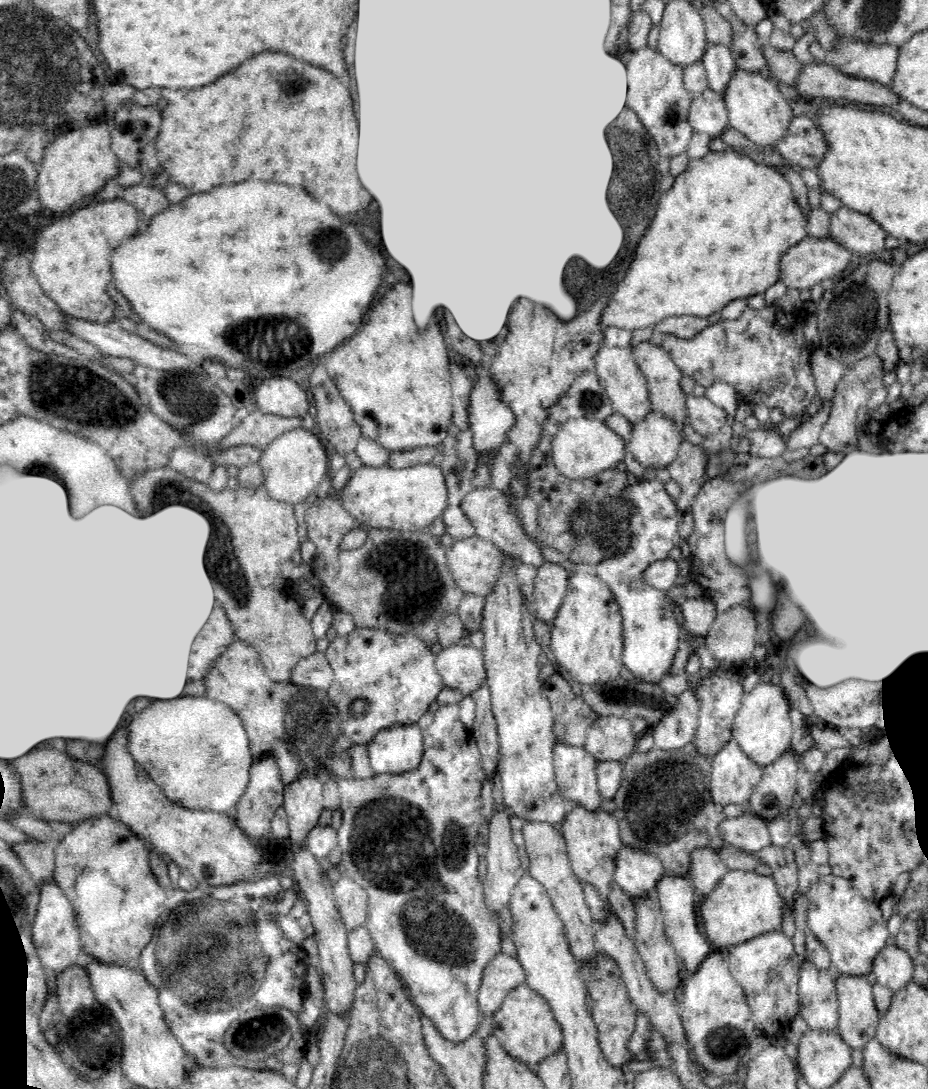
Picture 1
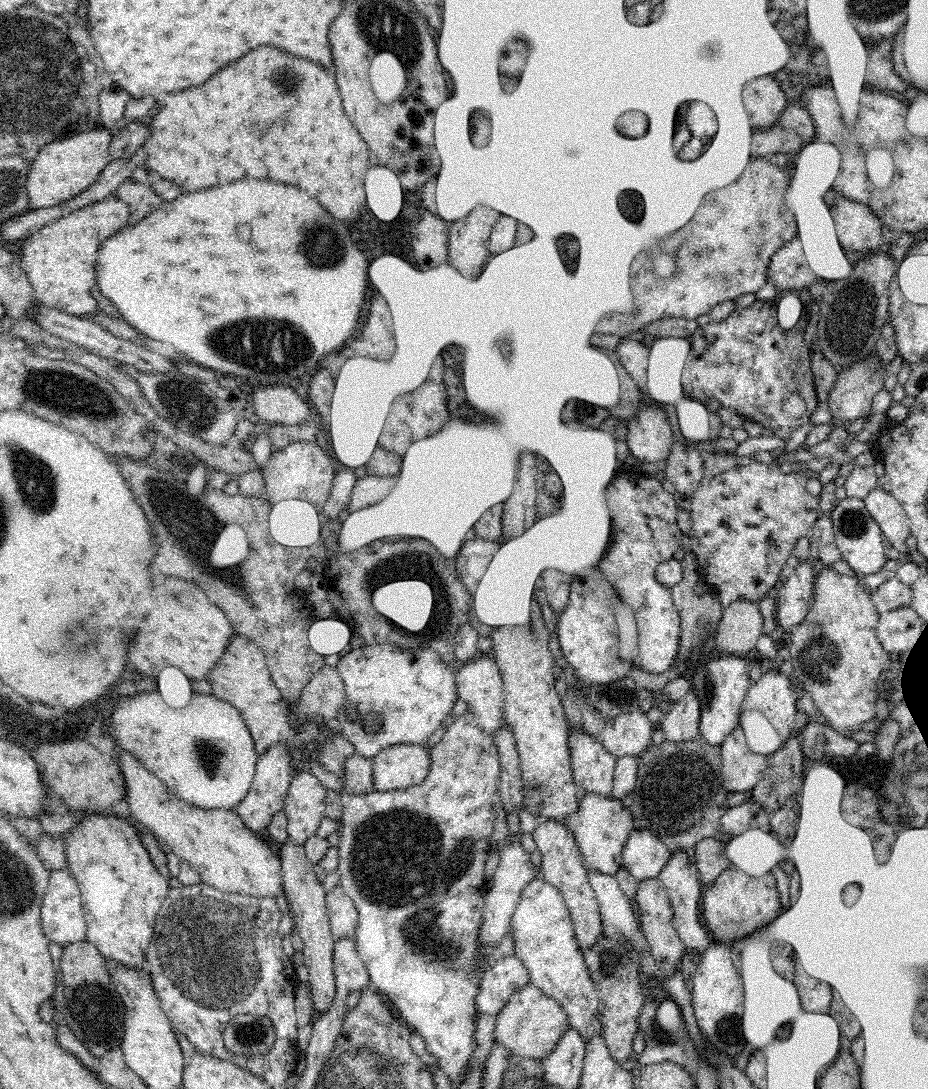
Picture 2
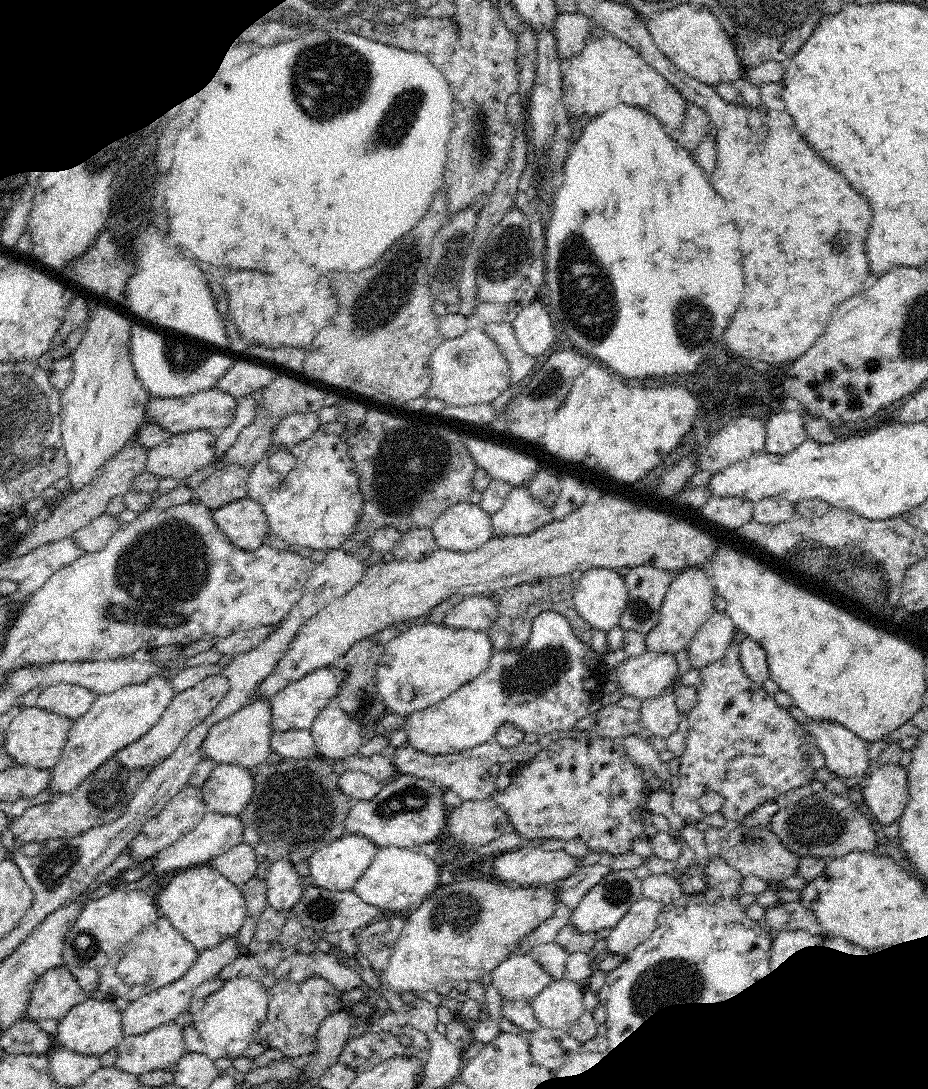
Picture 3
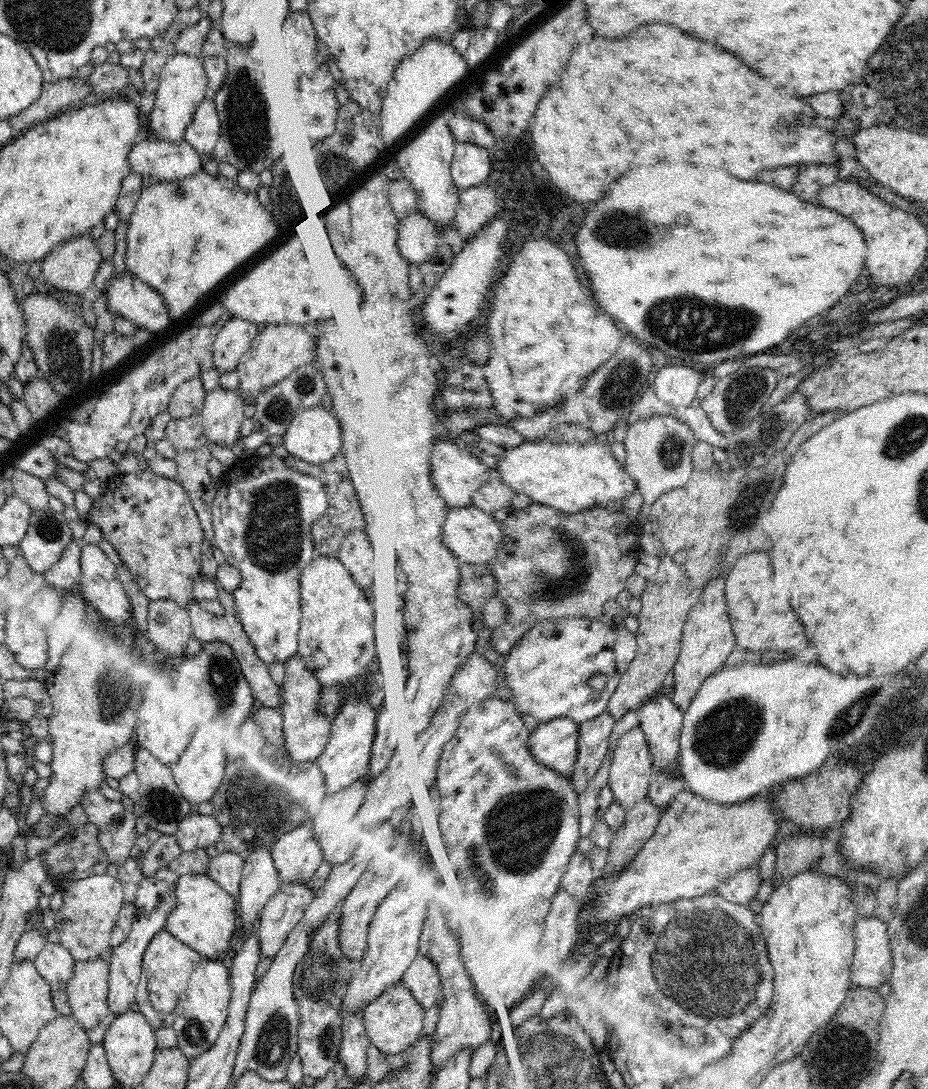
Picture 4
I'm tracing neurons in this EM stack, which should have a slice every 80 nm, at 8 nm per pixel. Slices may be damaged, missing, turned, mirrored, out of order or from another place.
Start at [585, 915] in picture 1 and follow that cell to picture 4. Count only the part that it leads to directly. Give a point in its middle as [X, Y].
[385, 872]

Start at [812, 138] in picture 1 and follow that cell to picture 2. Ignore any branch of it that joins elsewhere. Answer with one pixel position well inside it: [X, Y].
[791, 132]

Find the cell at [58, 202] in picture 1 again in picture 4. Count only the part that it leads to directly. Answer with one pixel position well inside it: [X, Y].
[912, 166]

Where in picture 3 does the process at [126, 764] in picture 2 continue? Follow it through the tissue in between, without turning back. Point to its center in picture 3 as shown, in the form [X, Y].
[103, 404]

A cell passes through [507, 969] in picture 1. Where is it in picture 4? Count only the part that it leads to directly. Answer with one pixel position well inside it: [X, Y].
[422, 976]

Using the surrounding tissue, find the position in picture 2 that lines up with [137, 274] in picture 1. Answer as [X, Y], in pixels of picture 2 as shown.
[133, 276]

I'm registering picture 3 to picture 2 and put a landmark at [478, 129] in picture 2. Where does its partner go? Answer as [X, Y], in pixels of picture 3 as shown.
[870, 451]

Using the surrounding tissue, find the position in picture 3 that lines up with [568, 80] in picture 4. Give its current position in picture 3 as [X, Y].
[834, 301]

